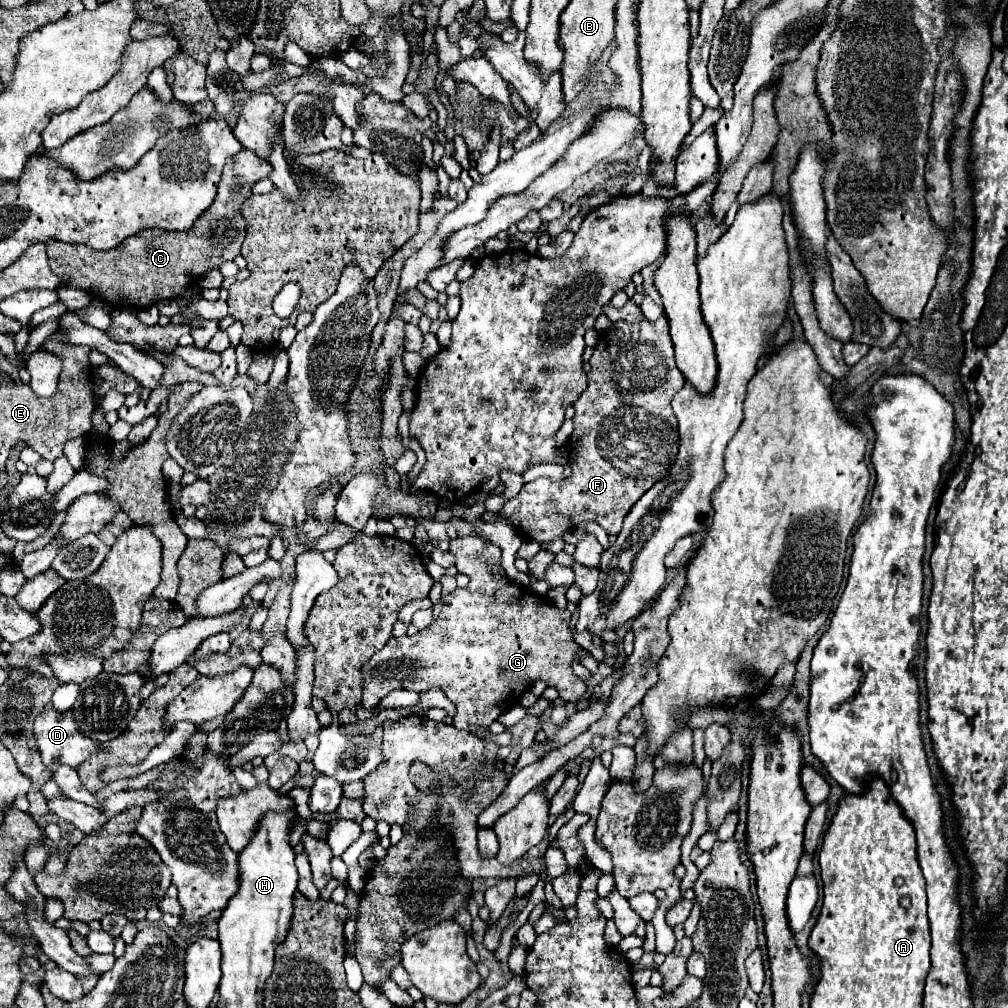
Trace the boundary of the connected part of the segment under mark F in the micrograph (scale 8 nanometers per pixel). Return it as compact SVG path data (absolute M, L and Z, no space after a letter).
M660 316L658 322L650 324L648 320L628 324L616 322L594 348L592 368L588 372L588 386L576 400L574 422L576 428L570 436L570 468L572 476L566 480L534 480L524 484L522 492L508 500L502 508L502 516L510 520L512 526L536 542L552 542L560 538L566 530L580 526L582 522L596 522L608 534L618 534L622 520L628 514L628 508L636 500L668 474L668 468L676 460L678 452L678 422L672 412L670 400L684 386L684 376L674 362L674 348L668 332L668 320Z

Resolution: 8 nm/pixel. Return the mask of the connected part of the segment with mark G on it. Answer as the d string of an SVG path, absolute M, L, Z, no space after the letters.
M468 534L450 540L450 552L458 558L456 568L458 572L466 574L470 578L466 588L456 588L442 600L442 612L438 618L424 630L416 632L414 636L402 636L402 638L390 638L382 650L378 650L368 664L364 664L364 708L374 708L380 704L380 700L396 690L414 690L414 692L426 692L432 688L438 688L446 694L448 700L456 706L454 726L462 730L475 728L487 729L500 714L504 714L508 708L516 706L522 698L522 694L536 682L544 680L550 686L556 686L560 692L560 698L566 702L578 702L580 694L586 692L586 684L580 684L580 678L572 670L572 662L576 660L576 642L570 634L570 610L556 608L548 598L534 596L528 586L520 586L518 582L512 582L510 578L500 578L494 574L496 568L500 568L502 550L480 538L478 534Z

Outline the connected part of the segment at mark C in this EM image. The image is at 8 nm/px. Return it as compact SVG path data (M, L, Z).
M240 150L236 156L226 160L212 206L200 214L190 230L142 230L112 250L94 250L84 244L48 240L46 246L50 268L56 272L56 276L60 276L64 286L92 292L114 310L142 310L158 304L160 300L176 298L184 288L194 286L204 272L218 268L222 262L234 260L240 254L240 246L246 236L246 222L240 214L240 208L248 196L252 196L252 186L258 180L268 178L270 172L272 166L264 158L254 152Z

